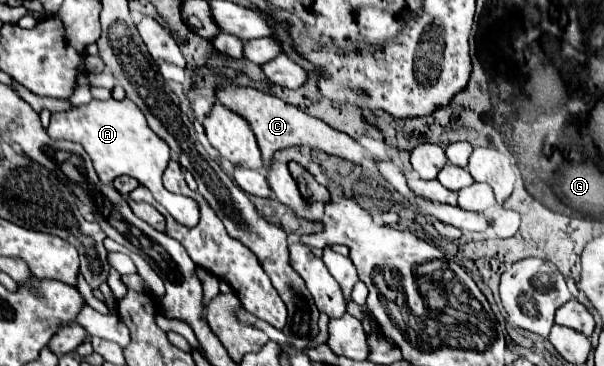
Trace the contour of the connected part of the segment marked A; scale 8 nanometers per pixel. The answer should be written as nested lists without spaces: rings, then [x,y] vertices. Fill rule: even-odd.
[[[91,100],[89,104],[69,108],[67,112],[55,112],[51,114],[51,124],[47,128],[47,134],[53,140],[71,140],[77,142],[85,148],[89,158],[93,160],[93,168],[97,170],[97,176],[101,176],[101,182],[111,184],[117,176],[131,176],[139,184],[147,186],[155,200],[163,204],[169,214],[185,224],[185,226],[195,226],[199,222],[199,206],[195,200],[181,196],[181,194],[171,194],[165,190],[161,176],[165,170],[165,164],[169,162],[169,146],[147,126],[145,116],[141,110],[129,100]]]

